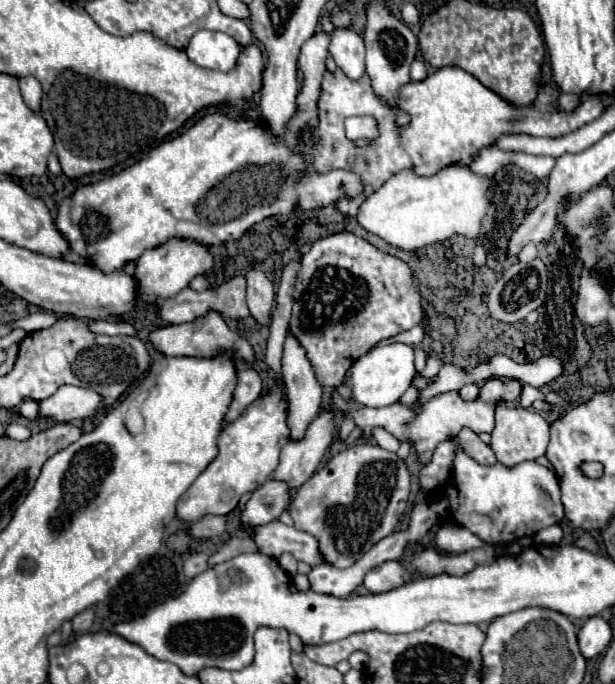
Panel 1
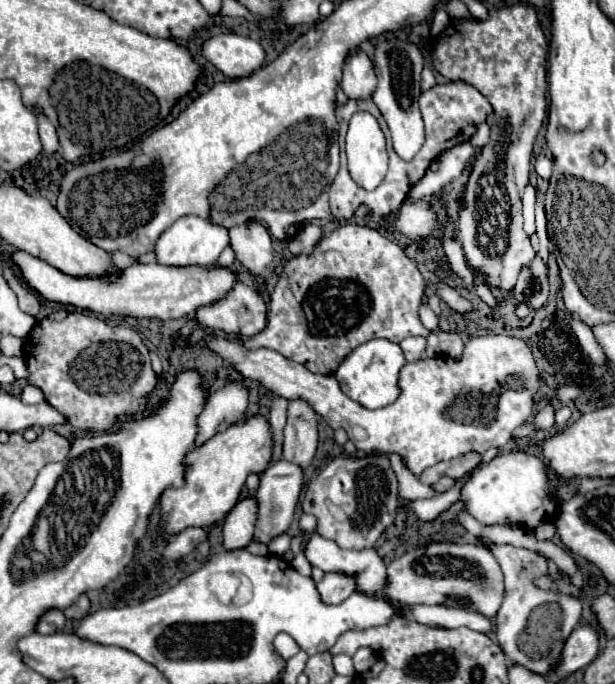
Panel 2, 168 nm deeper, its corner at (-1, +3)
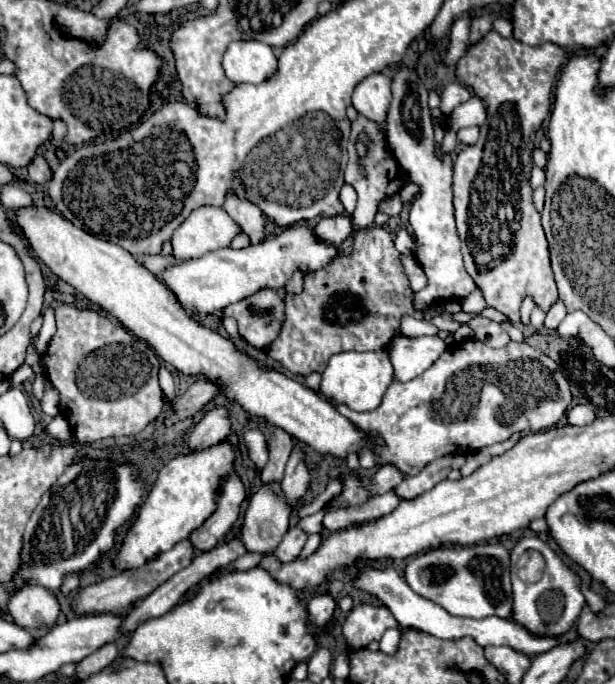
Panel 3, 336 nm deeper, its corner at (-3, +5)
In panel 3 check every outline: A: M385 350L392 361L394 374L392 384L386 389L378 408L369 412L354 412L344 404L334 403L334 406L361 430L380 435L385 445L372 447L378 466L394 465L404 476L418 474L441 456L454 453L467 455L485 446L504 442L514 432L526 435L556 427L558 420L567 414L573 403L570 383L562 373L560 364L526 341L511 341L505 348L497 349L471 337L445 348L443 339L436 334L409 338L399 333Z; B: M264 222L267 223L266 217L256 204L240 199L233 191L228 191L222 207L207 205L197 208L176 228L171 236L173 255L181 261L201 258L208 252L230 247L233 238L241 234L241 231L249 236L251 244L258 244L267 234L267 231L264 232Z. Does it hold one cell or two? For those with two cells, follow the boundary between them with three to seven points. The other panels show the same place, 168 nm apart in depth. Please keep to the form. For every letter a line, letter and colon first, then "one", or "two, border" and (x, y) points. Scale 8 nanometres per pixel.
A: two, border (444, 347), (440, 355), (418, 375), (407, 381), (393, 380)
B: two, border (220, 207), (234, 220), (241, 230)

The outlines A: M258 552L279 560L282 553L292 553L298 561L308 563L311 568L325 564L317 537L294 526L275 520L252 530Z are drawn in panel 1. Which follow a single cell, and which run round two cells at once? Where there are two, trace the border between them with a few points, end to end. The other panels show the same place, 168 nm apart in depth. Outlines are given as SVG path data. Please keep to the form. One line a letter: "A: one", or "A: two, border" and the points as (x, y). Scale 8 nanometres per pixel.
A: one

